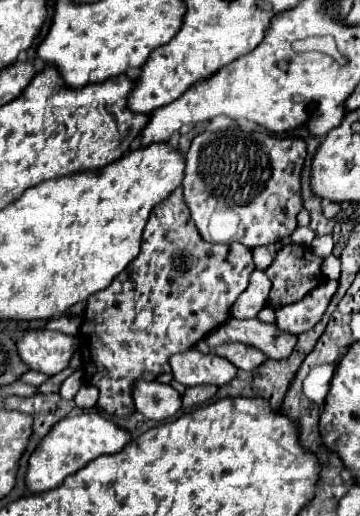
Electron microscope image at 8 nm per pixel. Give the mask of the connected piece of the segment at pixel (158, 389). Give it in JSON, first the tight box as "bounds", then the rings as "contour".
{"bounds":[132,381,182,421],"contour":[[[136,381],[132,389],[132,399],[136,411],[154,421],[168,419],[182,407],[180,393],[160,381]]]}

